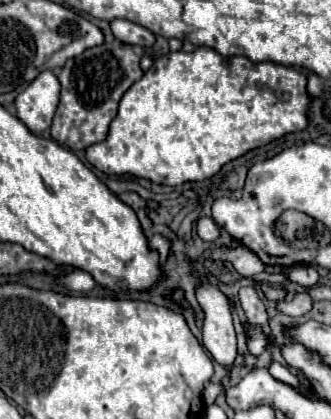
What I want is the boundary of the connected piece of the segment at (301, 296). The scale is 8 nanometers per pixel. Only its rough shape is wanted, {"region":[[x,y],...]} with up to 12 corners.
{"region":[[299,292],[291,302],[279,302],[289,316],[303,316],[311,310],[313,298]]}

